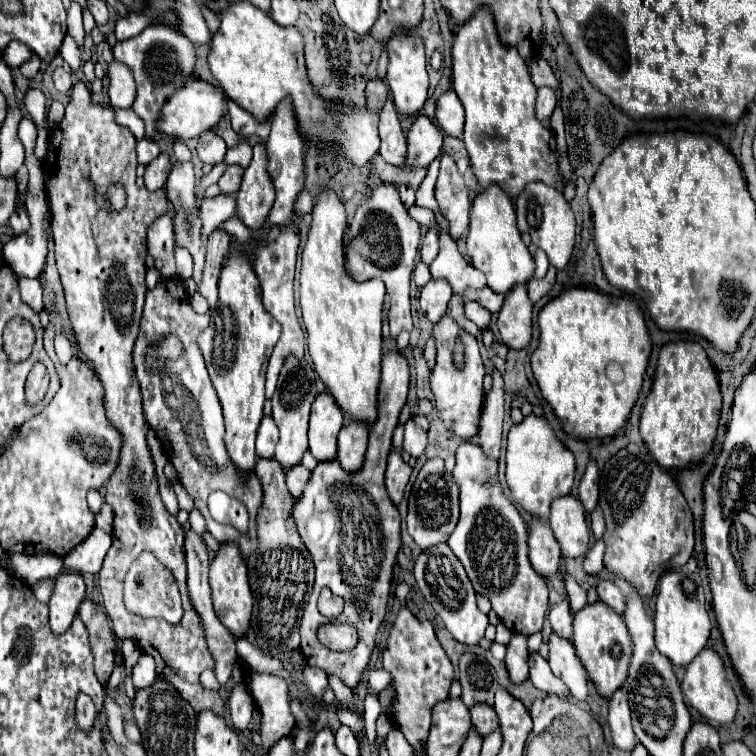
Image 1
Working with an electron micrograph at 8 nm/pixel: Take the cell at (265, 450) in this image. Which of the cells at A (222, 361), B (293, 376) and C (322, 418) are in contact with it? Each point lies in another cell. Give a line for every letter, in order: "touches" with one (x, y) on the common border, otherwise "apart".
A: touches (255, 437)
B: touches (278, 435)
C: apart

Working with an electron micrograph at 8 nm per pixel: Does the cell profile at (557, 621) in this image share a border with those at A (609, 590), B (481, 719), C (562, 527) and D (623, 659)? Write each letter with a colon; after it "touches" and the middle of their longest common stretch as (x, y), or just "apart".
A: apart
B: apart
C: apart
D: touches (573, 626)

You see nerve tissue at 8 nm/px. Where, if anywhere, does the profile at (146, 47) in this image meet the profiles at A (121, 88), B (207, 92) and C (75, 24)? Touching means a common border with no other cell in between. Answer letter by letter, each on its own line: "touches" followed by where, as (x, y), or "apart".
A: touches (133, 77)
B: touches (164, 104)
C: apart

